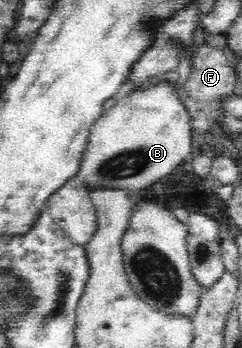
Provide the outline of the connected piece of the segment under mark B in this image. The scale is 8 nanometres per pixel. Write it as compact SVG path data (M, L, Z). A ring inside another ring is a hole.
M168 81L150 83L145 87L134 89L115 102L115 105L106 110L94 122L88 136L88 148L82 156L80 170L76 172L75 183L84 187L110 187L112 189L125 189L134 194L134 190L148 188L162 180L164 176L172 174L176 168L184 166L188 156L192 154L192 123L190 113L182 99L176 93L176 84L170 85Z

